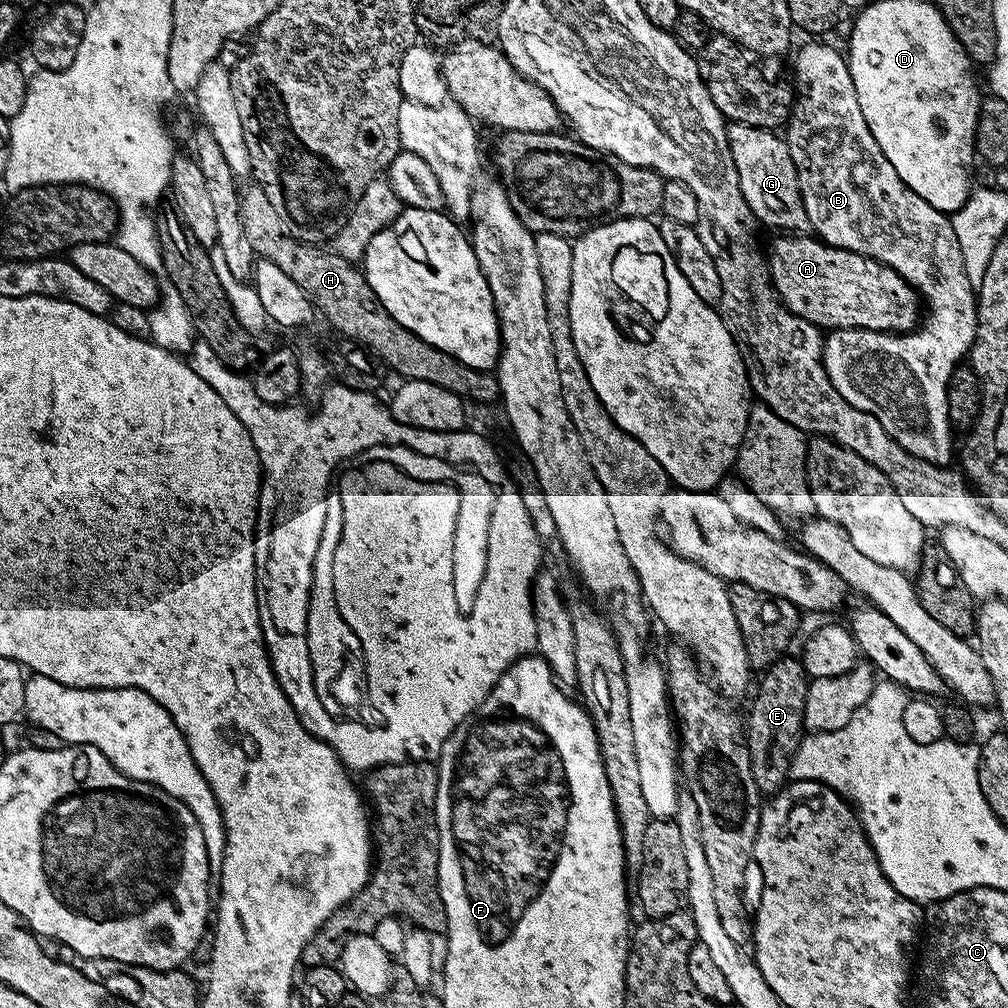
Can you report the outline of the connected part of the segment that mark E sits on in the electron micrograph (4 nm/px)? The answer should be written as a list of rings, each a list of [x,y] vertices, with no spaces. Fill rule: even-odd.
[[[785,654],[763,673],[756,688],[757,700],[746,716],[746,743],[750,754],[750,766],[754,770],[754,782],[761,793],[775,794],[785,787],[788,771],[796,748],[802,739],[804,727],[804,696],[808,693],[809,677],[803,663],[792,654]]]

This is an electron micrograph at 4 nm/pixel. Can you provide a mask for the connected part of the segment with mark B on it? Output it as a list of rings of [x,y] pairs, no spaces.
[[[828,44],[802,45],[800,53],[796,56],[796,84],[794,83],[794,92],[794,103],[786,121],[786,129],[788,128],[786,141],[789,146],[790,156],[792,156],[797,166],[802,202],[805,204],[806,214],[809,215],[811,231],[832,248],[845,248],[851,252],[861,252],[863,256],[869,256],[886,266],[890,266],[903,280],[907,281],[908,284],[912,285],[920,293],[923,303],[927,308],[926,319],[923,323],[915,330],[903,334],[875,332],[874,330],[862,330],[861,328],[838,328],[829,331],[823,337],[823,361],[826,374],[830,378],[834,390],[838,390],[838,394],[842,394],[842,398],[846,398],[846,402],[850,402],[850,406],[854,406],[858,410],[862,410],[866,414],[878,418],[878,422],[882,422],[882,426],[895,438],[898,446],[902,446],[910,454],[914,454],[919,458],[919,460],[925,460],[931,464],[939,464],[941,466],[951,465],[954,460],[954,448],[952,452],[952,432],[954,433],[954,426],[948,421],[946,390],[948,389],[948,383],[954,374],[954,370],[961,367],[963,360],[960,359],[963,356],[965,359],[971,353],[972,344],[976,340],[976,306],[978,303],[978,296],[974,291],[974,285],[970,282],[970,278],[964,269],[962,250],[958,246],[958,238],[954,234],[952,221],[945,213],[934,210],[934,206],[930,206],[930,202],[926,202],[926,198],[918,198],[918,194],[914,194],[914,190],[910,190],[910,186],[906,186],[906,182],[902,182],[902,178],[898,178],[898,170],[894,170],[894,166],[890,166],[886,154],[882,154],[878,142],[874,142],[874,134],[870,134],[870,126],[866,126],[866,118],[862,118],[862,106],[858,106],[858,94],[854,90],[854,78],[850,78],[848,61],[842,55],[841,49],[839,52],[838,49],[831,48]]]

